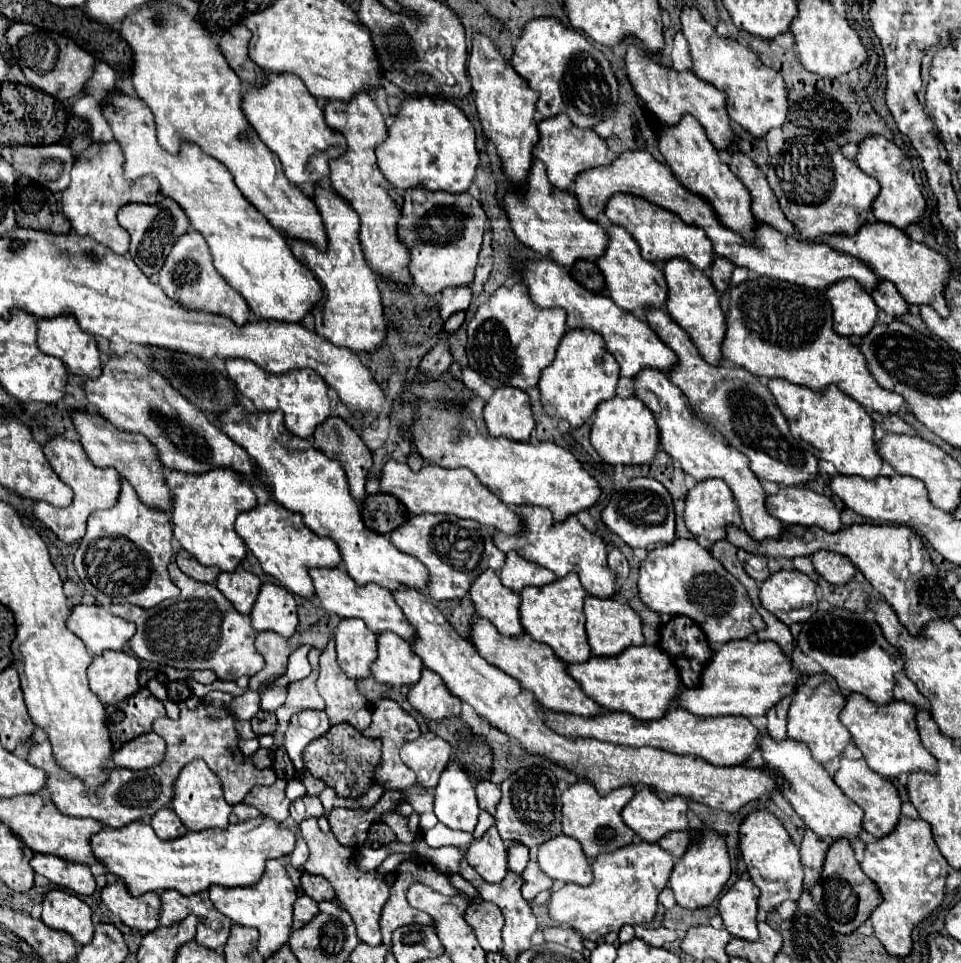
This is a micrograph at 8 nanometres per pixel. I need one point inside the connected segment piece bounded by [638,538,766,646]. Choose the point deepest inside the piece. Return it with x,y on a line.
683,578

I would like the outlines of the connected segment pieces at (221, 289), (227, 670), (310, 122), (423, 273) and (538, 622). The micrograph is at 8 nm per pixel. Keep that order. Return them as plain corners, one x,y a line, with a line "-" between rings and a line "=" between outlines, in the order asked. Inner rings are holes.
192,228
188,230
188,234
182,234
176,240
176,244
172,246
172,250
160,270
158,284
170,298
174,298
176,302
180,302
186,308
206,310
206,312
228,316
238,326
248,322
248,316
250,316
248,304
244,302
244,298
240,298
240,294
236,294
236,290
232,290
232,286
228,286
228,282
224,282
220,278
218,270
212,264
212,256
210,256
204,236
=
176,562
168,566
172,582
180,588
180,596
174,606
154,606
154,608
140,608
132,604
112,604
112,614
134,622
136,634
130,638
130,648
142,660
166,664
180,670
214,670
220,680
238,680
240,676
254,676
264,668
264,658
254,648
256,630
250,624
250,616
240,614
230,600
214,584
204,584
188,578
-
160,618
160,620
156,620
-
160,622
160,628
170,626
172,632
164,634
164,638
150,638
148,632
-
176,622
176,626
172,626
=
266,74
268,82
260,86
248,88
248,92
242,96
242,112
250,126
258,132
260,140
278,154
284,174
294,184
318,184
322,176
328,176
328,160
338,158
346,150
346,140
340,132
332,130
324,122
324,112
318,108
316,98
306,90
304,82
296,78
294,74
=
410,188
404,194
404,206
398,220
398,240
410,252
410,276
412,286
420,288
424,294
434,296
448,286
468,286
474,278
474,268
478,260
478,252
482,246
482,238
486,232
486,214
476,198
470,194
450,194
450,192
426,192
424,188
-
428,204
432,208
444,208
446,230
428,230
=
566,574
564,578
558,578
556,582
536,588
536,586
526,586
522,592
522,604
520,604
520,622
524,626
524,632
530,634
536,642
548,644
554,654
566,662
584,662
590,658
590,646
586,642
586,632
584,632
584,588
578,580
576,574

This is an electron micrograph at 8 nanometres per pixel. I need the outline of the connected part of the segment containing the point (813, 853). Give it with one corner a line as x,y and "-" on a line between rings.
804,830
804,840
802,840
802,846
800,846
800,856
802,856
802,864
806,866
812,866
816,868
818,872
822,870
822,864
824,864
824,856
826,856
826,850
830,848
834,840
832,838
820,838
818,834
814,834
812,830

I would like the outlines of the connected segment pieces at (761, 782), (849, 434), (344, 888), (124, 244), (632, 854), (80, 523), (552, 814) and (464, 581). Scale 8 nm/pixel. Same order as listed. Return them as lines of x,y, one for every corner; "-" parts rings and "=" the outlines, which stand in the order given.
400,586
400,590
394,590
392,596
402,608
410,626
414,628
414,640
410,642
412,650
422,658
426,668
434,670
444,680
446,688
454,696
458,696
462,702
468,702
478,712
478,716
488,720
494,728
508,734
510,738
516,738
522,748
560,762
570,772
592,780
600,794
608,794
616,786
636,786
640,782
652,786
664,800
674,794
680,794
684,798
708,804
710,808
736,812
740,806
758,800
760,796
766,796
772,788
776,788
776,780
766,770
748,770
744,766
720,768
694,756
678,756
656,748
614,746
594,738
560,738
560,734
552,732
544,724
540,712
542,706
534,700
534,696
528,690
520,688
520,684
512,676
508,676
496,666
490,666
478,654
472,642
460,638
460,634
456,634
452,626
448,626
444,614
440,614
440,610
428,596
408,586
=
772,378
768,382
768,388
774,394
792,436
808,446
816,454
816,458
832,462
840,474
854,474
866,480
874,480
880,474
882,458
874,448
874,424
868,412
856,400
840,394
834,384
828,386
828,390
816,392
808,390
806,386
790,384
784,378
=
308,818
304,822
300,822
300,830
302,830
302,838
306,840
308,848
310,848
310,856
308,860
304,862
304,870
308,874
318,874
318,876
324,876
334,892
336,892
336,900
342,902
342,906
348,910
348,914
352,916
356,928
358,928
358,938
366,944
382,944
382,938
380,938
380,926
378,926
378,918
380,918
380,912
382,912
382,906
386,904
390,892
388,892
388,886
384,882
384,878
376,872
376,870
370,870
370,872
362,872
356,864
354,858
350,858
350,846
344,846
340,844
332,832
322,832
316,818
=
92,142
84,152
80,152
70,170
70,186
62,192
64,216
70,220
72,232
92,236
96,242
108,246
116,254
128,254
130,238
128,232
118,224
116,214
122,206
130,202
152,204
158,202
158,182
152,176
144,176
134,184
122,178
124,156
116,142
=
628,844
616,852
600,854
594,860
594,882
588,886
564,884
548,902
550,918
556,924
566,924
582,934
586,940
598,940
608,932
620,932
624,924
648,924
652,922
658,906
658,894
668,884
674,858
658,844
=
62,434
52,436
46,446
44,446
44,454
48,458
48,462
52,464
54,472
60,476
62,482
66,482
72,490
74,490
74,498
72,504
66,508
52,508
46,502
34,502
34,516
46,526
50,528
58,540
66,542
66,544
74,544
78,542
84,534
86,534
86,518
98,510
98,508
112,508
118,494
120,494
120,474
112,468
98,468
94,466
88,456
84,454
80,442
72,442
=
520,768
500,784
502,798
496,806
496,828
504,840
518,840
528,848
562,834
560,790
556,786
556,774
550,768
=
418,514
406,520
402,526
390,532
390,542
398,550
418,558
430,574
426,594
432,600
464,598
472,582
488,570
488,560
492,556
492,570
500,570
504,564
504,552
500,552
492,542
492,530
472,520
462,520
450,514

